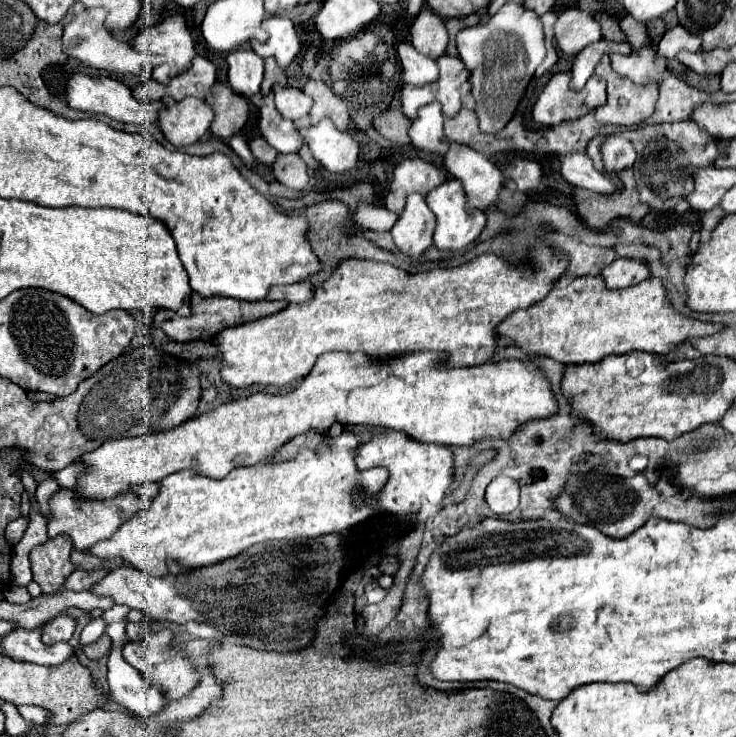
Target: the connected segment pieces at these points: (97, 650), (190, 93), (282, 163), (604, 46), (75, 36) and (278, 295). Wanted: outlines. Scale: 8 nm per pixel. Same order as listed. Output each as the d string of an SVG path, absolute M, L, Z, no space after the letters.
M101 635L101 639L97 641L97 643L93 643L93 645L89 645L87 649L85 649L85 655L89 657L89 659L101 659L106 653L109 653L109 648L111 645L111 639L107 637L107 635Z
M195 57L191 69L175 77L169 85L157 83L155 87L155 81L147 81L141 87L137 87L135 95L147 101L153 101L155 97L171 97L175 101L181 101L185 97L205 99L213 91L215 83L217 83L215 65L205 57Z
M279 155L273 165L273 175L285 187L301 193L309 185L307 165L301 161L299 155Z
M597 41L595 45L587 45L587 49L583 49L583 53L579 53L579 57L575 57L573 61L573 69L571 69L571 89L573 91L581 91L585 87L585 83L589 81L589 77L593 75L595 67L599 65L603 55L613 55L613 53L621 53L621 55L629 55L631 47L627 43L613 43L613 41Z
M85 9L83 13L75 15L75 19L65 27L63 31L63 51L67 53L67 57L87 65L87 67L95 67L107 73L131 73L131 75L141 75L145 69L149 67L157 67L161 63L165 63L163 59L155 59L149 53L139 53L135 51L131 45L117 41L103 25L105 21L105 13L101 9Z
M299 281L291 285L275 285L267 293L267 299L283 299L287 303L301 303L307 297L311 297L311 289L313 285L309 281Z

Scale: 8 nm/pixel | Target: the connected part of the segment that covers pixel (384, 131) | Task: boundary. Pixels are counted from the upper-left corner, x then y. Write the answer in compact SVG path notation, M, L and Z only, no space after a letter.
M391 107L387 111L383 111L375 121L373 121L375 129L385 137L389 139L391 143L395 145L407 145L409 143L409 137L407 137L407 131L411 127L411 121L401 113L399 107Z

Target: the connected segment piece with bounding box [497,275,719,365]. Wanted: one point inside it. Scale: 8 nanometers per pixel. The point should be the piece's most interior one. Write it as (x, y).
(582, 322)

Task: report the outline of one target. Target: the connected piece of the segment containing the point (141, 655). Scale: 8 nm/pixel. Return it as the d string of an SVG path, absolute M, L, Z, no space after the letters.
M161 629L161 631L151 631L145 635L143 641L129 641L123 647L123 657L127 663L131 663L135 669L139 669L139 673L147 679L147 683L159 691L169 693L173 699L181 699L183 695L187 695L195 685L199 675L193 671L193 665L183 659L179 647L171 647L171 639L173 639L173 631L171 629Z

